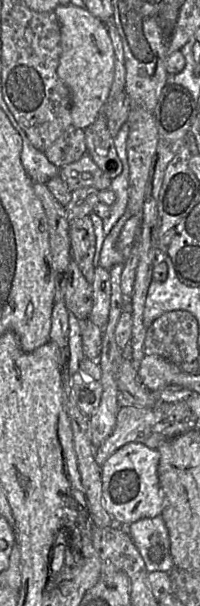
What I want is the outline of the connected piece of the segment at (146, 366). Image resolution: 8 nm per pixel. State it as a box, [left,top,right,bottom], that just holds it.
[136,355,182,391]

